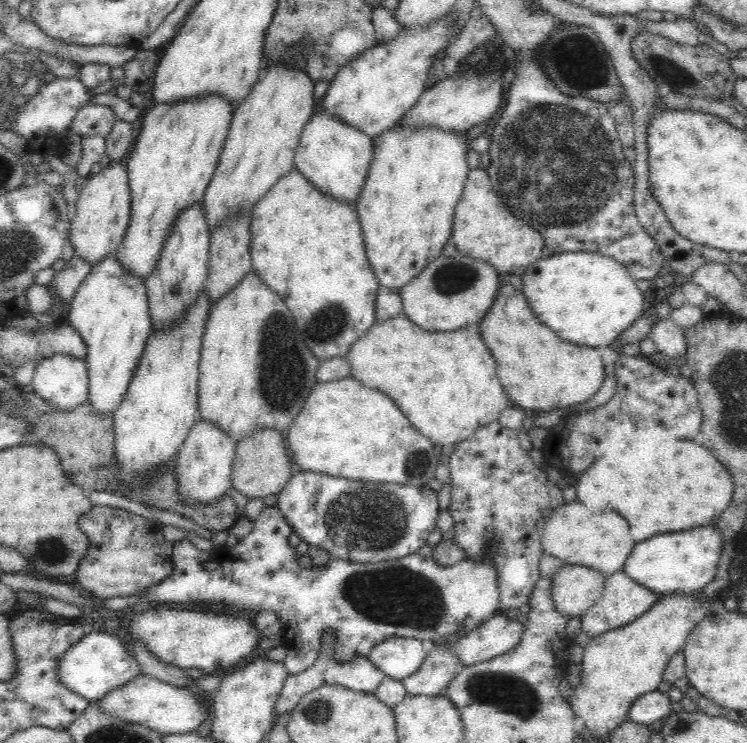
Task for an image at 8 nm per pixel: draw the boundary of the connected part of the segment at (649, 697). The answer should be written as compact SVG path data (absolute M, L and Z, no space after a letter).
M648 692L634 700L625 715L626 720L648 725L660 720L670 711L670 698L664 692Z

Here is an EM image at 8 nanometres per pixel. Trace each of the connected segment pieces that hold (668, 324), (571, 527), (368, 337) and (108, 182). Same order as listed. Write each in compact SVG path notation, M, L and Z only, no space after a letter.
M659 318L648 333L658 352L674 358L684 356L687 350L685 329L680 328L671 318Z
M578 501L565 503L546 513L541 528L542 552L558 557L564 565L580 564L610 576L622 571L622 566L636 542L630 536L628 522L616 512L590 513Z
M404 314L375 323L350 348L347 354L351 376L365 387L376 388L390 396L396 406L421 435L436 446L456 446L472 436L476 430L498 420L500 413L512 402L501 385L497 366L490 349L480 336L480 331L459 328L450 332L428 332L417 327Z
M111 164L98 174L86 178L79 191L76 216L71 220L68 240L74 255L86 260L92 268L104 257L114 254L127 232L131 216L131 193L124 164Z

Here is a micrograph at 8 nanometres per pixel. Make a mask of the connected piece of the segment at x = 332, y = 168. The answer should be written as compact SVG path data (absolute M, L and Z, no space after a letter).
M316 109L304 125L295 153L295 169L324 195L356 206L374 160L373 139L344 121Z

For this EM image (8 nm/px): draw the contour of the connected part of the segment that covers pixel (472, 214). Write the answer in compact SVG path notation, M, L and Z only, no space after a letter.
M479 167L469 170L466 178L464 192L460 194L460 200L456 204L450 238L454 242L457 253L462 253L470 258L484 260L500 273L520 277L526 268L542 258L542 235L530 226L524 226L518 218L514 218L508 208L502 204L500 196L492 188L489 175L486 170Z

